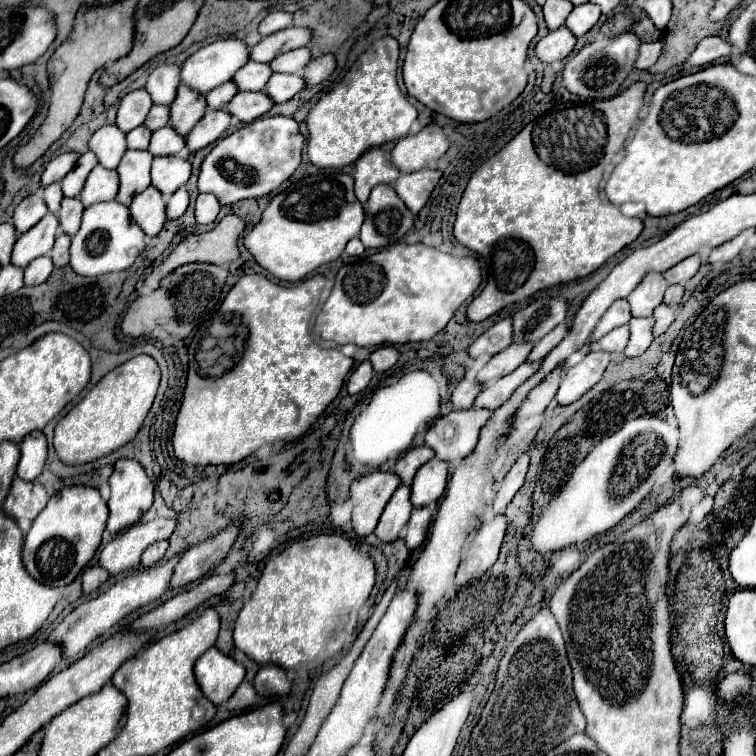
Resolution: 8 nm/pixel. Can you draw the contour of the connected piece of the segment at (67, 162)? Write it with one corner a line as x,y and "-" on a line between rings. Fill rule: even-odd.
76,152
60,154
58,158
50,160
48,166
46,166
46,170
42,172
42,180
40,180
42,188
44,188
44,186
50,186
50,184
54,184
54,182
60,182
60,180
72,170
72,166
76,164
76,160
78,160
78,154
76,154

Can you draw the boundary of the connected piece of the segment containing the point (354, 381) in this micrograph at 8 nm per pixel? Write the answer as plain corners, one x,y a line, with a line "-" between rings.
362,362
362,364
352,372
352,376
348,378
348,384
346,384
348,394
358,394
358,392
362,392
362,390
368,386
368,382
370,382
372,376
374,376
374,370
372,370
370,362

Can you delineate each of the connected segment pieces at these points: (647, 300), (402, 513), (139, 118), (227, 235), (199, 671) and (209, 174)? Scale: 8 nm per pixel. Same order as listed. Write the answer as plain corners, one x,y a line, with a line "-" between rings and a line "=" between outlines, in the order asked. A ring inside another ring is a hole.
656,272
648,274
644,282
640,282
640,286
628,296
632,316
652,316
654,308
662,304
666,286
668,284
664,282
662,274
656,274
=
400,484
396,488
396,492
392,494
390,502
384,508
384,514
374,530
374,534
382,540
382,542
394,542
400,534
400,530
406,526
408,518
412,512
412,504
410,504
410,486
=
134,90
126,94
118,106
116,126
124,132
130,132
132,128
140,126
146,120
150,108
152,108
152,100
148,98
146,90
=
228,214
228,216
224,216
224,218
216,224
214,230
184,238
184,240
168,254
168,258
148,274
148,278
144,280
144,284
146,284
148,288
156,290
156,288
160,286
160,280
162,280
166,274
170,274
170,272
176,270
178,266
184,266
184,264
190,264
190,262
208,262
208,264
220,264
220,266
226,266
226,264
234,262
234,260
240,256
238,238
240,238
240,234
244,232
244,228
246,228
246,224
244,224
242,218
238,218
236,214
=
216,646
196,660
196,680
200,682
204,696
214,702
214,706
224,704
236,692
244,674
244,666
222,654
=
286,116
258,118
234,134
222,138
212,152
204,158
198,176
198,190
210,192
222,206
234,204
244,198
266,196
288,180
300,164
300,152
304,136
298,130
298,122

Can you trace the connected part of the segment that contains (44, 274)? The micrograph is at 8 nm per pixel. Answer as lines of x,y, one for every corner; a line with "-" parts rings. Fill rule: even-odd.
48,256
36,258
32,264
28,264
24,268
24,286
38,286
38,284
42,284
50,276
52,268
54,268
54,264
52,264
52,260

